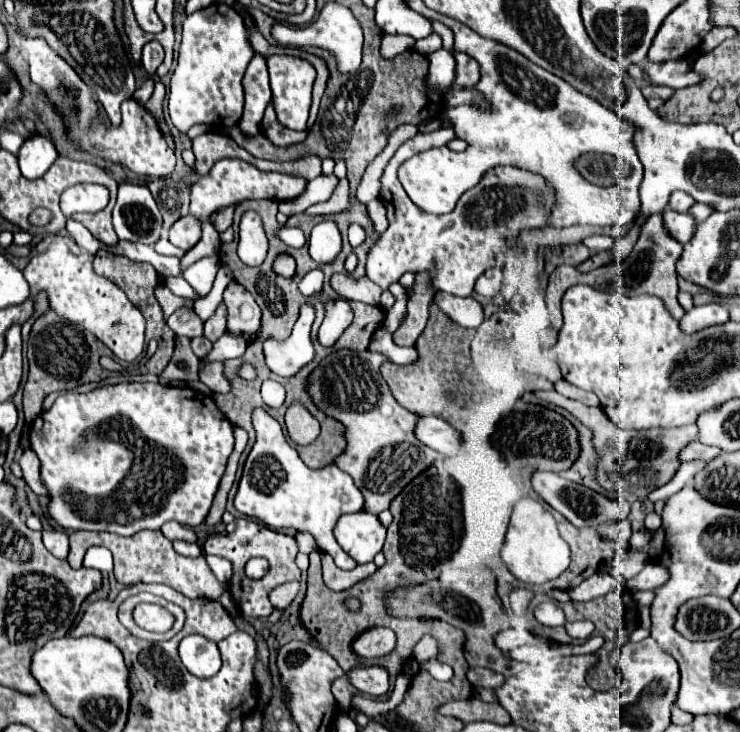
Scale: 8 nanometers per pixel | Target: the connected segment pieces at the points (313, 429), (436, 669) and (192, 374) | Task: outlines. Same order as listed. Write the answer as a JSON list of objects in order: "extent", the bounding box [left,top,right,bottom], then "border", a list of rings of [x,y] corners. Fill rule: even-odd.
[{"extent":[285,402,319,444],"border":[[[301,402],[289,404],[285,412],[285,424],[291,440],[297,444],[311,444],[319,436],[319,422],[315,422]]]},{"extent":[429,664,451,682],"border":[[[431,664],[429,672],[433,674],[435,680],[441,680],[441,682],[451,680],[451,666],[449,664]]]},{"extent":[159,344,199,384],"border":[[[175,344],[175,354],[159,380],[161,384],[169,384],[171,380],[197,380],[197,368],[199,358],[193,356],[189,344]]]}]

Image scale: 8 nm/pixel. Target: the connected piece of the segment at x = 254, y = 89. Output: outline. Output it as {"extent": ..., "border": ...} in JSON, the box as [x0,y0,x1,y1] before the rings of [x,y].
{"extent":[239,52,271,136],"border":[[[255,52],[253,60],[249,62],[243,82],[245,82],[243,86],[245,88],[245,110],[243,110],[243,120],[239,122],[239,126],[245,134],[255,136],[255,132],[259,132],[265,106],[271,100],[269,70],[265,64],[265,58],[259,52]]]}

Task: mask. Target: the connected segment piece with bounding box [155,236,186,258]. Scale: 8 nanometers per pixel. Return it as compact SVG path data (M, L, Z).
M161 236L161 238L155 242L155 250L157 250L159 254L167 254L167 256L179 256L179 258L182 258L186 253L182 249L173 246L173 244L167 240L167 236Z

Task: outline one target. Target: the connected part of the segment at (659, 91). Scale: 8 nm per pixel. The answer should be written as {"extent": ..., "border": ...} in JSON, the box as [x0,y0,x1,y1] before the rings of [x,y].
{"extent":[643,86,673,110],"border":[[[651,86],[651,88],[643,88],[643,96],[647,98],[649,106],[653,110],[657,110],[665,100],[669,100],[673,94],[673,88],[667,88],[667,86]]]}

